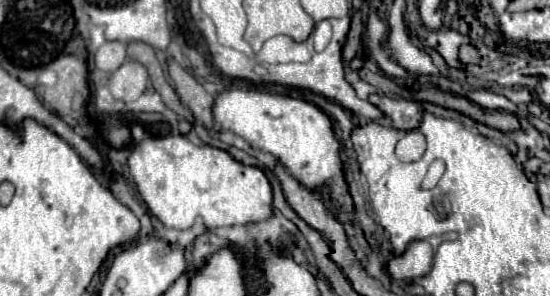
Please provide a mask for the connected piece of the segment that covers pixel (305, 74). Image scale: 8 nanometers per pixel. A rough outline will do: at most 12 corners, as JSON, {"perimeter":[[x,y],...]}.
{"perimeter":[[350,17],[335,19],[331,43],[314,50],[309,65],[297,69],[305,89],[367,119],[381,111],[361,101],[343,77],[341,47]]}

